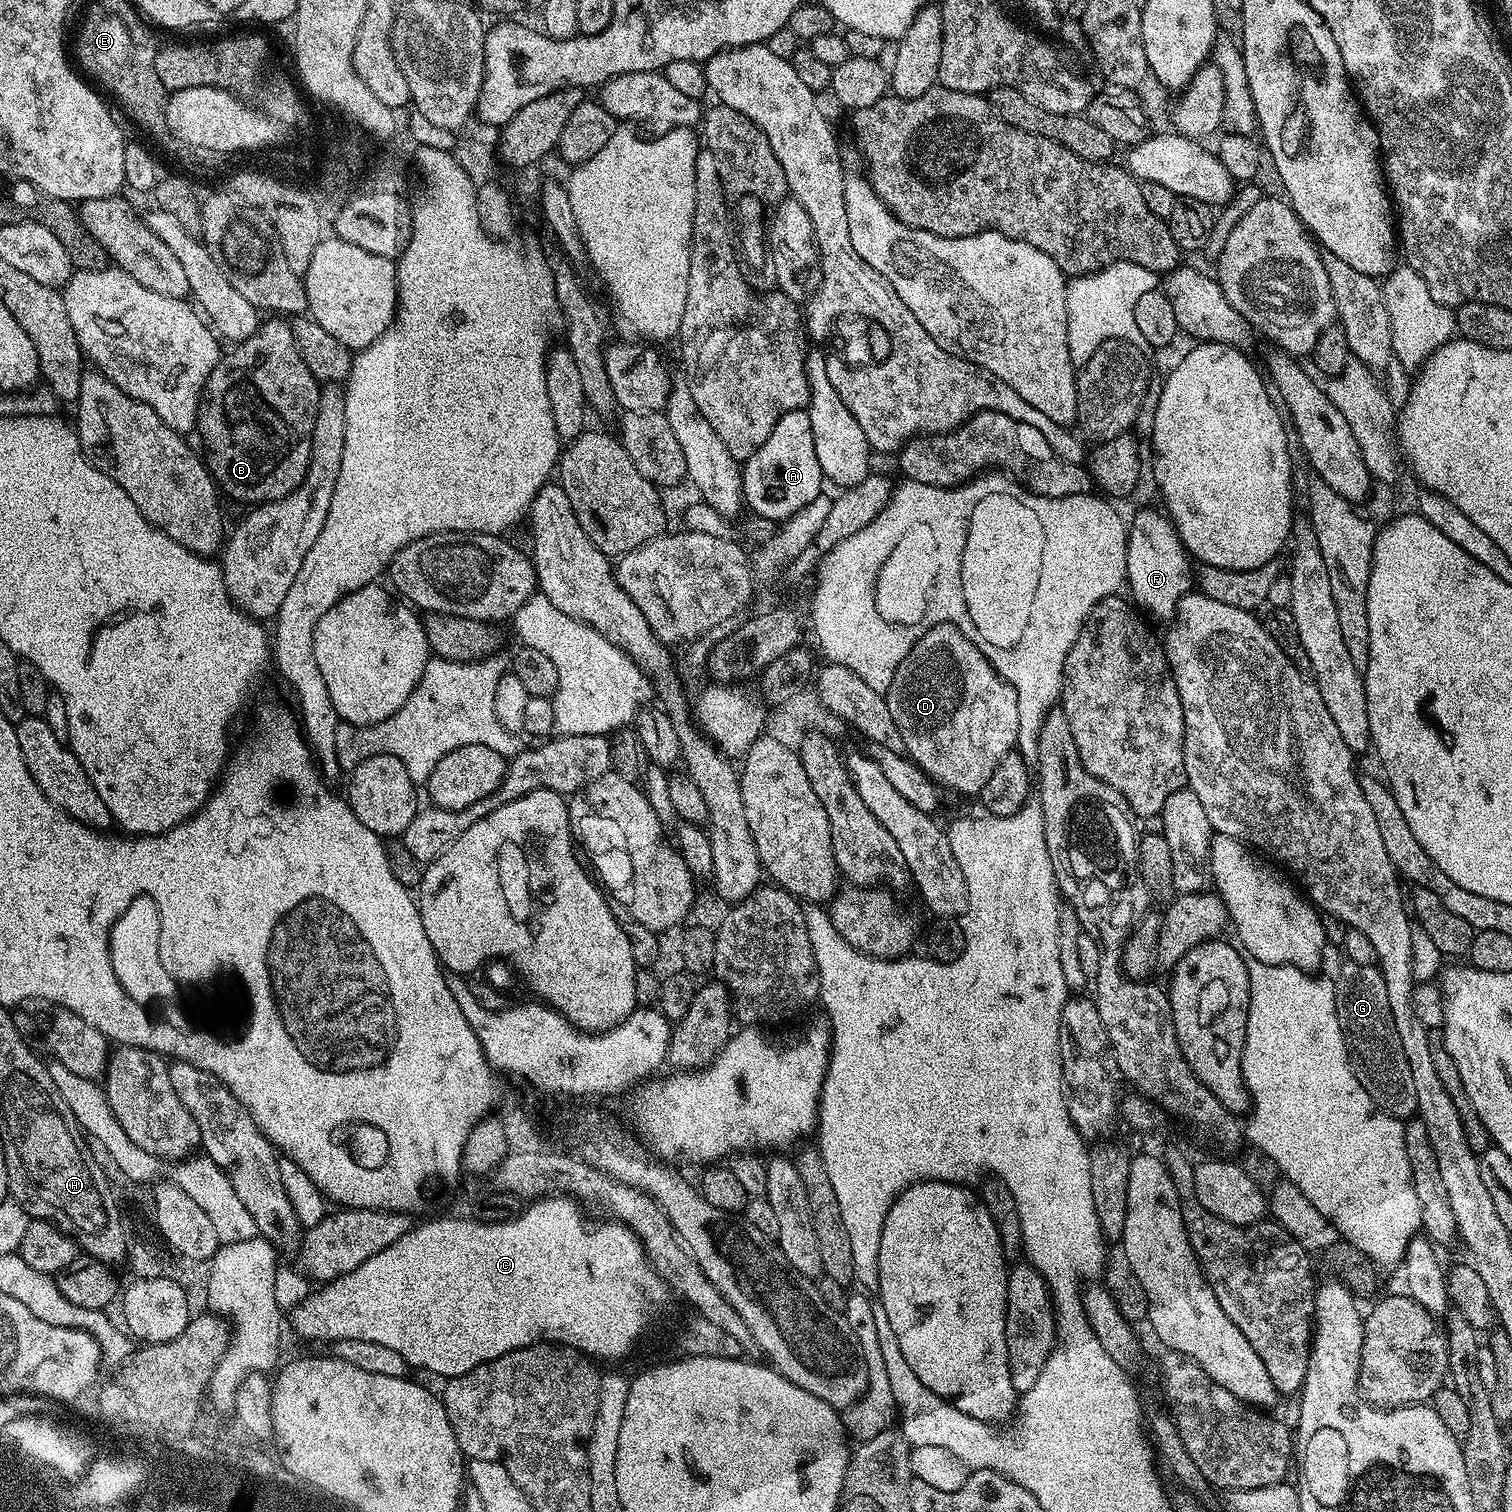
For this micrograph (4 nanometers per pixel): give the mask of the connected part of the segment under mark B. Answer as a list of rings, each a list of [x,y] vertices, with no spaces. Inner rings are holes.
[[[265,319],[255,334],[233,348],[229,356],[221,355],[206,382],[195,431],[200,432],[217,489],[232,500],[257,506],[284,498],[306,478],[322,384],[302,362],[287,319]]]

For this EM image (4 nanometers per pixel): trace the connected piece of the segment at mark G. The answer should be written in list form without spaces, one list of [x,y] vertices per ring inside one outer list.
[[[1344,962],[1340,973],[1334,976],[1334,983],[1336,1013],[1348,1047],[1348,1057],[1352,1059],[1352,1068],[1366,1094],[1370,1094],[1381,1112],[1401,1122],[1415,1117],[1414,1078],[1410,1074],[1410,1062],[1406,1062],[1406,1054],[1402,1054],[1402,1042],[1398,1042],[1394,1018],[1390,1012],[1390,998],[1386,998],[1384,973],[1376,964],[1362,966]]]

